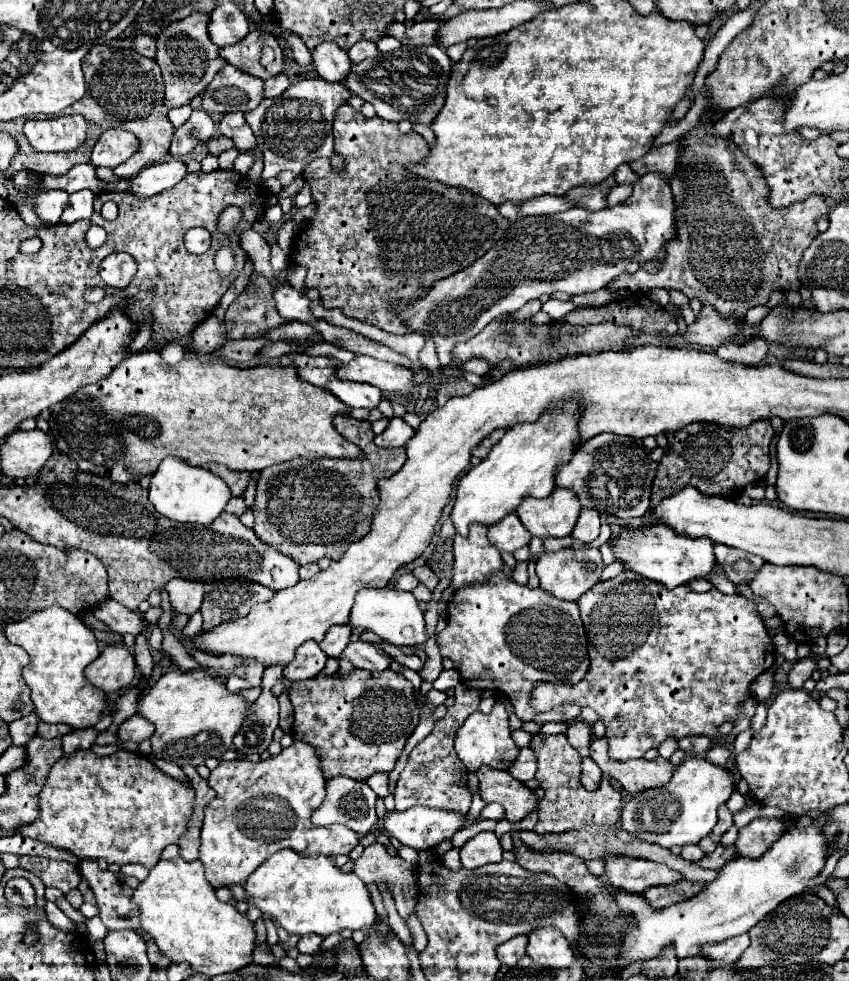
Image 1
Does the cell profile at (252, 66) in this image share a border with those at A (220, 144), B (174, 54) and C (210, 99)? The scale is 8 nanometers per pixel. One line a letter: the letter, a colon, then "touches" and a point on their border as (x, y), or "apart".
A: apart
B: touches (223, 56)
C: touches (246, 71)

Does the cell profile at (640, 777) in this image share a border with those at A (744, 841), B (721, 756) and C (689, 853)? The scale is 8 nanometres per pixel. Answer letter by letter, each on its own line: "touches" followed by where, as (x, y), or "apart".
A: apart
B: apart
C: apart

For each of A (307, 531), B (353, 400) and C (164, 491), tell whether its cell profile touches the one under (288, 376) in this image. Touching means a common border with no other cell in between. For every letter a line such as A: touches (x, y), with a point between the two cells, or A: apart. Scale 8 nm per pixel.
A: touches (327, 457)
B: touches (337, 398)
C: touches (181, 459)

